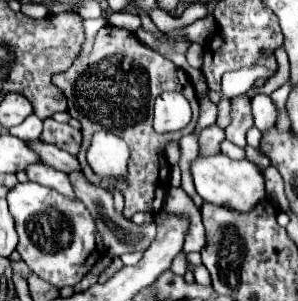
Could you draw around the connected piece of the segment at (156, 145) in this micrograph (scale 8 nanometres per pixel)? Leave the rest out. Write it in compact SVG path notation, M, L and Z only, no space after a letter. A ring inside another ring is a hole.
M106 25L96 33L92 53L86 57L78 57L68 71L56 73L52 81L66 95L68 113L74 119L80 119L84 141L78 153L78 161L82 165L82 173L86 175L86 179L94 185L108 189L111 193L114 187L117 187L126 199L126 207L124 207L126 219L130 219L138 211L158 213L164 207L164 199L166 199L166 189L162 181L162 141L178 141L192 133L198 119L198 97L186 71L174 67L172 61L164 59L160 53L140 43L134 33ZM164 91L178 91L190 101L192 121L183 131L158 135L152 127L152 115L154 115L152 109L156 97ZM98 129L108 129L114 135L124 135L124 141L130 147L126 180L101 180L92 173L84 155L90 145L92 133Z

